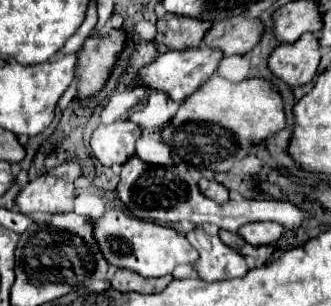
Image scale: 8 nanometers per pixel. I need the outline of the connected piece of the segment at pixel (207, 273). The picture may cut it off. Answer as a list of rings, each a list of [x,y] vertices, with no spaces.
[[[196,227],[186,233],[186,239],[200,253],[198,261],[192,265],[200,279],[224,281],[244,277],[248,273],[244,257],[236,253],[232,247],[224,245],[218,235],[208,235],[204,229]]]

